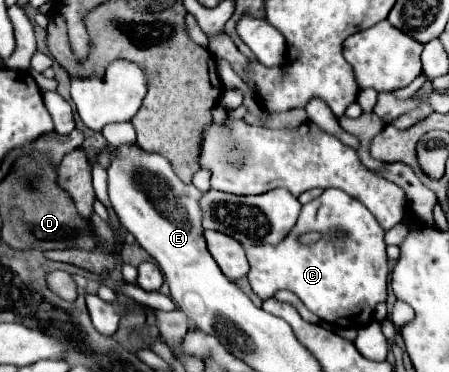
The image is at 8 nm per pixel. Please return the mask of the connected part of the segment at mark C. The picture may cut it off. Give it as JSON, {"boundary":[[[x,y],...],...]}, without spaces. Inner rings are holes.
{"boundary":[[[326,189],[318,199],[306,203],[294,229],[278,245],[256,245],[246,249],[250,263],[248,281],[260,299],[272,297],[280,289],[296,293],[302,303],[322,321],[358,329],[372,321],[376,303],[386,301],[388,257],[384,231],[374,215],[340,189]],[[344,231],[346,237],[324,237],[316,243],[300,243],[304,233]]]}

